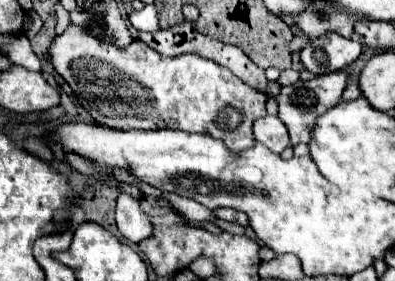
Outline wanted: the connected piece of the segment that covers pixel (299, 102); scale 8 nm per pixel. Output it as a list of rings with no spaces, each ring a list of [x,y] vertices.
[[[337,72],[337,74],[317,76],[309,82],[299,80],[297,84],[281,88],[281,92],[275,96],[277,104],[279,104],[279,118],[287,126],[293,146],[299,144],[299,142],[309,142],[311,140],[317,118],[341,100],[341,92],[343,92],[345,84],[347,84],[347,72]]]

